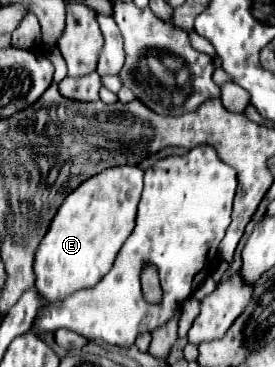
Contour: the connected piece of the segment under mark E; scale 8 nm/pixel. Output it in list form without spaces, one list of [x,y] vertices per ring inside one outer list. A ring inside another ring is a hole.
[[[125,165],[101,171],[65,199],[35,255],[35,285],[47,301],[61,301],[77,289],[95,285],[113,267],[119,249],[135,227],[141,189],[143,171]]]

